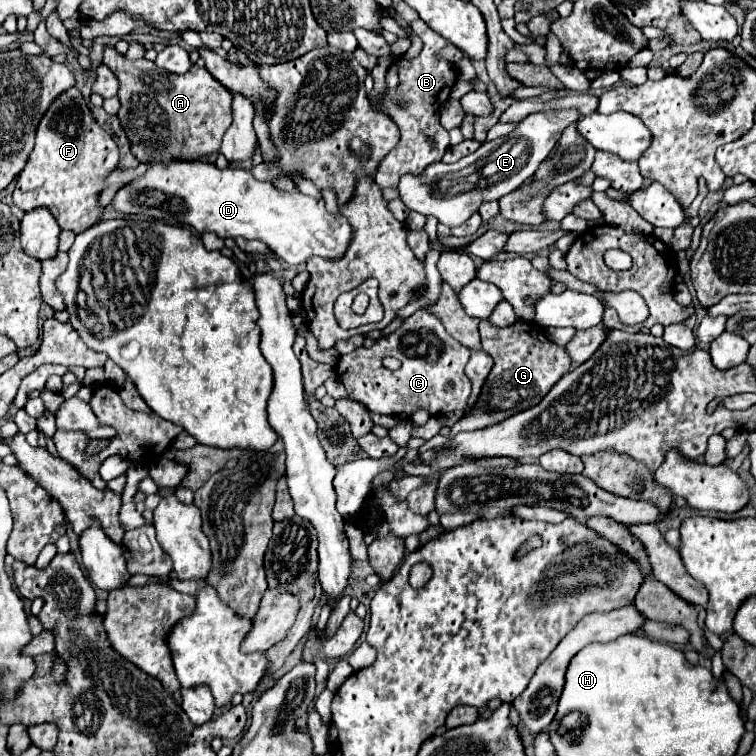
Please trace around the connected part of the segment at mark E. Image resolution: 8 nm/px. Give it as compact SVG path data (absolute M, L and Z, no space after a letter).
M569 108L569 110L547 110L547 112L529 114L529 116L525 116L517 124L517 128L509 136L481 144L481 148L477 152L461 158L455 164L437 162L437 164L427 166L427 170L423 170L423 174L419 174L419 176L407 176L407 174L403 174L403 178L399 180L399 186L397 186L399 188L399 194L401 194L401 202L409 210L413 210L413 212L419 212L419 214L425 214L425 216L429 212L431 216L439 218L439 222L445 224L445 226L449 226L449 228L459 226L473 212L477 212L477 208L483 202L487 202L487 200L499 200L501 196L505 196L505 194L513 192L515 188L519 188L527 178L531 178L535 174L535 170L539 168L539 164L543 162L543 158L547 158L547 154L555 148L557 140L561 138L561 132L569 124L575 124L579 118L581 118L581 112L575 110L575 108Z

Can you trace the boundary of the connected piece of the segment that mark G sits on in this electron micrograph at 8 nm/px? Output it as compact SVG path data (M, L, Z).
M481 320L479 332L483 350L495 360L495 366L483 386L483 392L475 408L457 424L453 424L451 436L463 430L477 430L499 424L505 418L517 414L519 410L533 408L543 400L543 396L553 388L553 384L571 368L571 358L565 346L553 344L547 338L545 330L535 322L515 322L513 326L497 328L491 326L489 320Z

